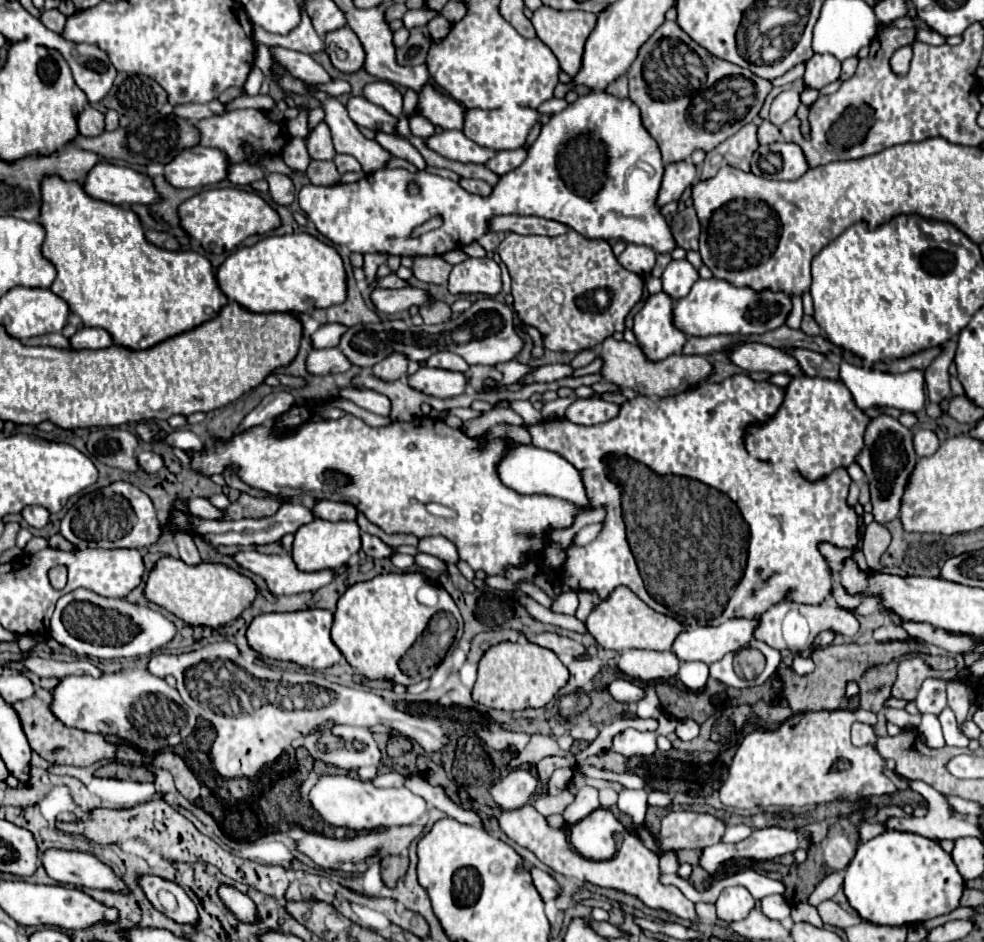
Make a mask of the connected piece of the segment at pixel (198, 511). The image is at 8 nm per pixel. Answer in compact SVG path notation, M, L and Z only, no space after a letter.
M186 498L186 500L182 500L182 502L190 508L192 514L196 514L196 516L200 516L200 518L216 520L216 518L222 516L222 512L220 512L216 506L212 506L206 498Z

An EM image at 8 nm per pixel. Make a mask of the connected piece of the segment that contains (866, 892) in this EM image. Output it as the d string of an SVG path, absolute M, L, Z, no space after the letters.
M886 830L880 836L860 844L844 876L844 894L850 906L864 920L872 924L888 924L888 926L902 926L910 922L918 924L936 916L950 914L954 908L958 908L962 890L964 890L964 880L962 876L958 876L958 868L954 868L950 854L944 852L936 840L924 838L920 834L896 832L896 830Z

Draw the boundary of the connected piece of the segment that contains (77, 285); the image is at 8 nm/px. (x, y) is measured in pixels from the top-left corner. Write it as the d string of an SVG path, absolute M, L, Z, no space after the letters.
M48 176L42 182L42 214L40 224L46 230L42 254L56 266L56 280L50 290L66 300L70 312L78 314L84 326L96 326L110 332L116 346L128 350L146 350L158 342L192 330L210 318L216 318L228 298L216 282L212 264L196 252L170 252L156 248L144 238L142 224L130 208L114 206L90 198L80 182L66 184L58 176Z

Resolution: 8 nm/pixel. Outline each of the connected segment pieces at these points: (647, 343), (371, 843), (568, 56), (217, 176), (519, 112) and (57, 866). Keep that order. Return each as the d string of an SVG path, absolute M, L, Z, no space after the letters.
M664 292L648 298L646 306L634 316L632 332L636 336L638 346L650 362L664 360L672 354L682 352L682 344L686 342L686 334L678 332L670 320L674 300Z
M396 826L396 828L388 828L388 830L380 830L380 832L368 832L350 840L336 840L336 838L326 838L320 834L306 834L304 838L296 840L296 850L306 854L310 860L314 860L314 864L326 868L326 870L340 870L344 874L364 874L368 864L374 858L384 858L384 856L392 856L392 854L402 854L408 850L408 844L418 838L422 834L422 826Z
M542 6L534 12L532 16L532 24L536 28L538 38L556 54L556 58L560 60L560 68L568 74L574 76L580 66L582 66L582 52L584 52L584 42L590 36L590 32L596 26L596 14L592 12L584 12L584 10L554 10L550 6Z
M186 148L164 164L164 178L176 188L202 188L226 178L226 156L216 148Z
M512 106L500 110L468 110L464 134L480 146L486 146L494 152L498 150L516 150L524 146L530 128L538 122L540 114L532 108Z
M46 850L42 864L50 878L62 884L74 884L78 888L98 888L118 894L130 894L124 880L114 874L110 866L100 862L94 854L68 852L68 850Z

